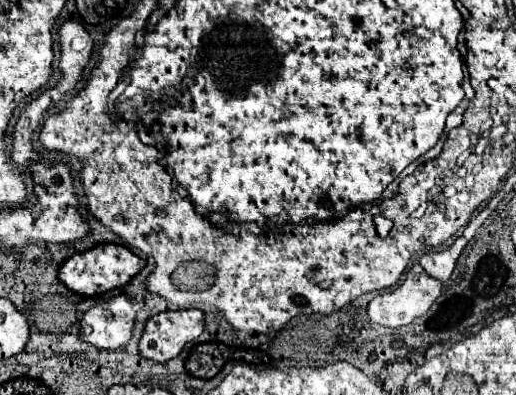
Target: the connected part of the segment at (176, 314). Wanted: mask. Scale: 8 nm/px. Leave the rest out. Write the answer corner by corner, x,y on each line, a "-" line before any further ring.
201,309
167,311
151,317
139,341
143,357
165,363
181,353
181,349
197,339
205,329
205,313

